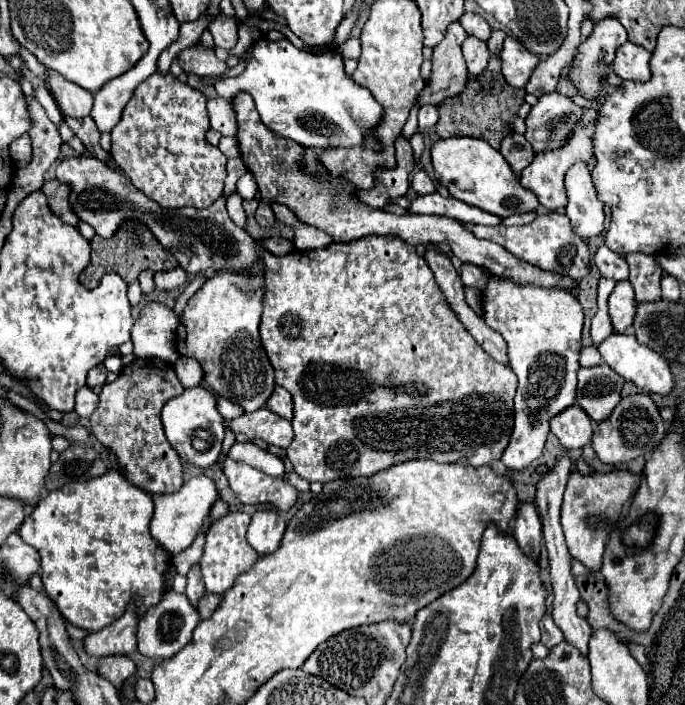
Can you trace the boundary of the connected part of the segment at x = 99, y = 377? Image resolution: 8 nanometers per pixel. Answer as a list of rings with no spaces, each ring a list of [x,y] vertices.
[[[96,365],[94,369],[90,369],[90,373],[88,373],[88,387],[90,389],[102,387],[106,383],[106,375],[108,375],[108,371],[106,371],[104,365]]]

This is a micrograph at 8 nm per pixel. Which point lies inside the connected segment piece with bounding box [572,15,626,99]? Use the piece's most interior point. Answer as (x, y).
(597, 50)

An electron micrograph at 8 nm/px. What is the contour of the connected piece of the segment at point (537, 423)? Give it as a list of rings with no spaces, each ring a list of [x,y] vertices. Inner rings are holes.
[[[490,275],[482,291],[482,319],[484,323],[498,331],[508,345],[508,365],[518,377],[518,391],[514,397],[514,431],[512,439],[502,455],[502,463],[508,471],[520,471],[528,467],[536,457],[542,455],[546,435],[550,431],[548,421],[570,407],[576,401],[576,373],[580,369],[580,335],[584,323],[584,311],[574,291],[566,287],[536,287],[534,283],[516,283],[508,277]]]

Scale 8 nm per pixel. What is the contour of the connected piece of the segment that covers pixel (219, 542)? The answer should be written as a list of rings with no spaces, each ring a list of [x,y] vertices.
[[[232,511],[226,517],[212,521],[210,529],[206,531],[206,545],[204,545],[204,555],[200,561],[206,591],[222,595],[226,589],[230,589],[234,585],[236,577],[240,573],[248,571],[252,567],[252,563],[258,559],[258,553],[246,541],[248,525],[250,525],[250,515],[244,511]]]

